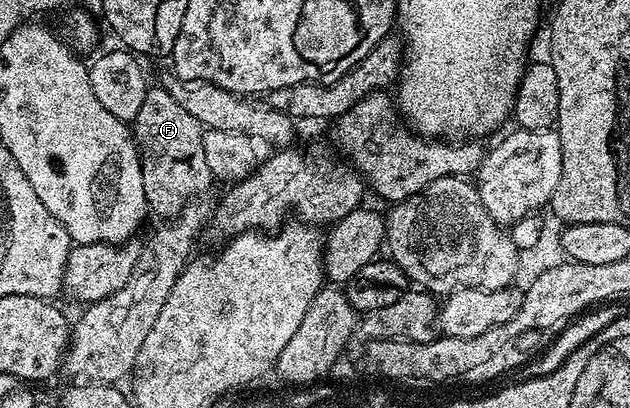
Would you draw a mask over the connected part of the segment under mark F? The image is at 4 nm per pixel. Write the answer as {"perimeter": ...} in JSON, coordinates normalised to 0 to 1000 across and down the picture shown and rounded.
{"perimeter":[[[254,208],[238,211],[227,238],[227,257],[221,257],[221,277],[211,289],[208,328],[217,355],[217,382],[224,387],[227,424],[227,473],[238,520],[256,532],[273,532],[289,517],[305,488],[324,478],[333,466],[332,449],[340,446],[335,414],[329,414],[329,385],[322,385],[322,336],[325,321],[316,294],[283,255]]]}

